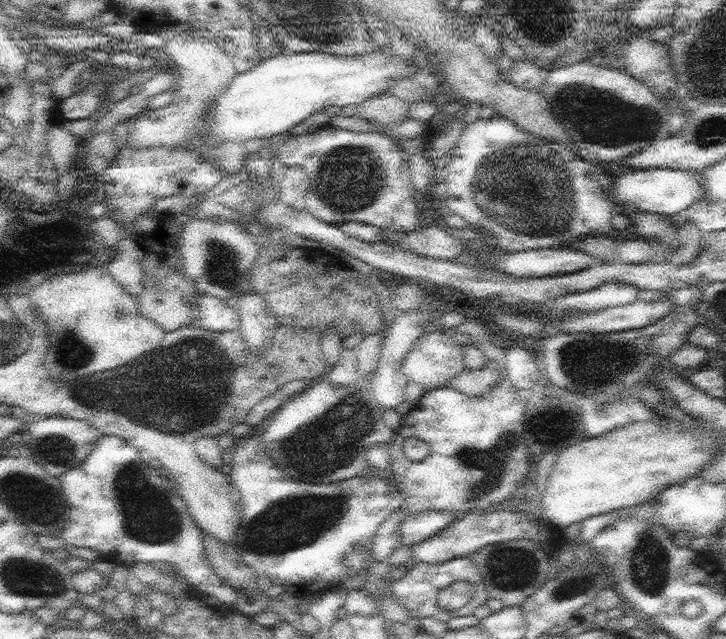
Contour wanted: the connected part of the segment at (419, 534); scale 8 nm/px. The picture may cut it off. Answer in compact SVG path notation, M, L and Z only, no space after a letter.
M427 510L427 512L411 512L403 518L399 524L399 536L401 546L415 546L441 530L445 530L453 520L453 514L439 512L439 510Z

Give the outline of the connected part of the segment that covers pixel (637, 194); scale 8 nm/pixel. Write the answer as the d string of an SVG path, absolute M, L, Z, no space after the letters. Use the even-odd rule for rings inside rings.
M635 170L629 174L621 174L615 178L615 184L607 190L609 198L615 202L615 206L621 208L637 208L643 212L653 214L677 214L685 212L689 206L705 198L705 188L699 182L697 174L683 172L683 170Z

